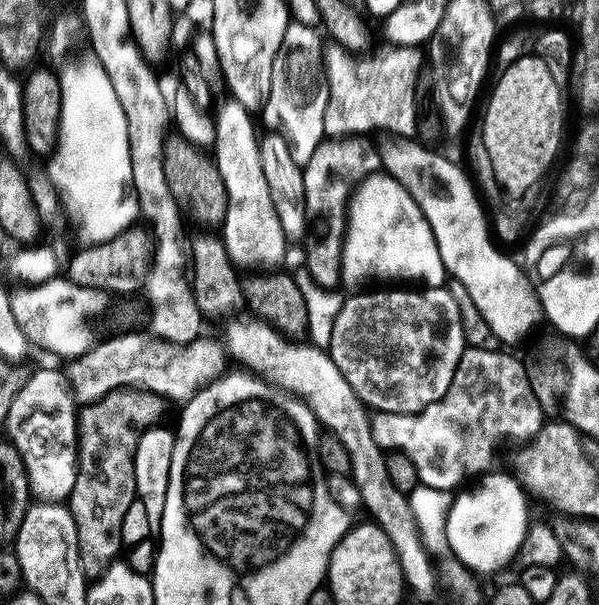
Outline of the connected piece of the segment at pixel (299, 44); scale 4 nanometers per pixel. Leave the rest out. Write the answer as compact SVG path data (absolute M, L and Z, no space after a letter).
M290 22L284 29L282 50L274 60L270 94L264 104L264 116L273 130L286 139L292 157L304 165L316 153L316 149L327 138L324 129L324 113L328 109L330 86L326 80L326 56L324 42L314 27Z

